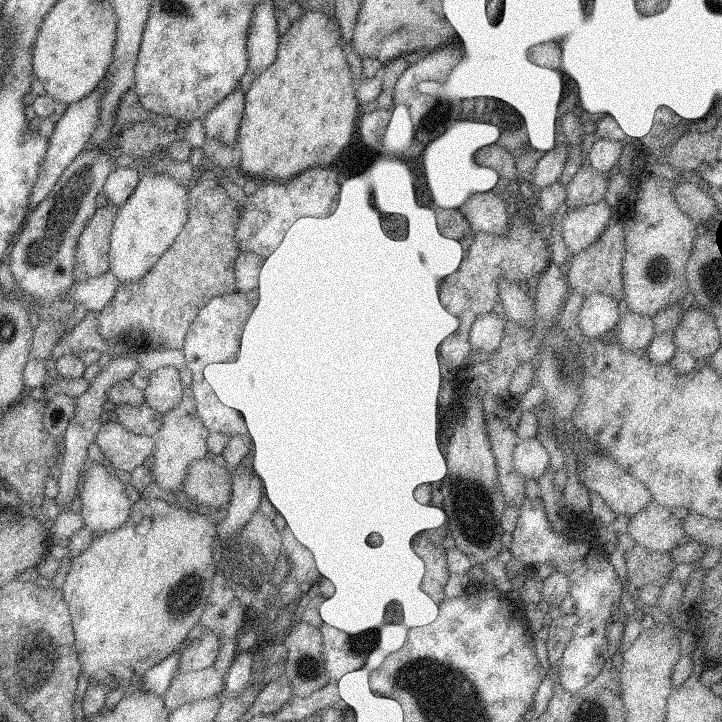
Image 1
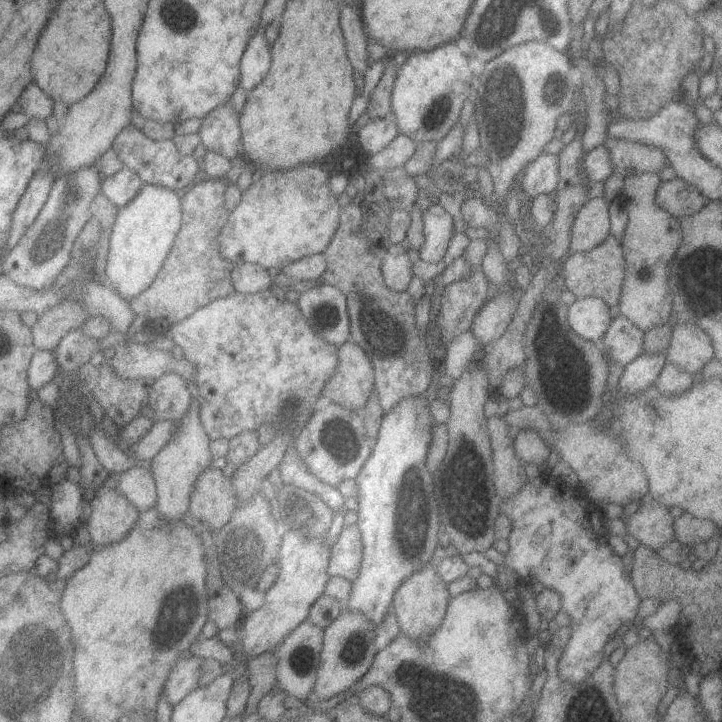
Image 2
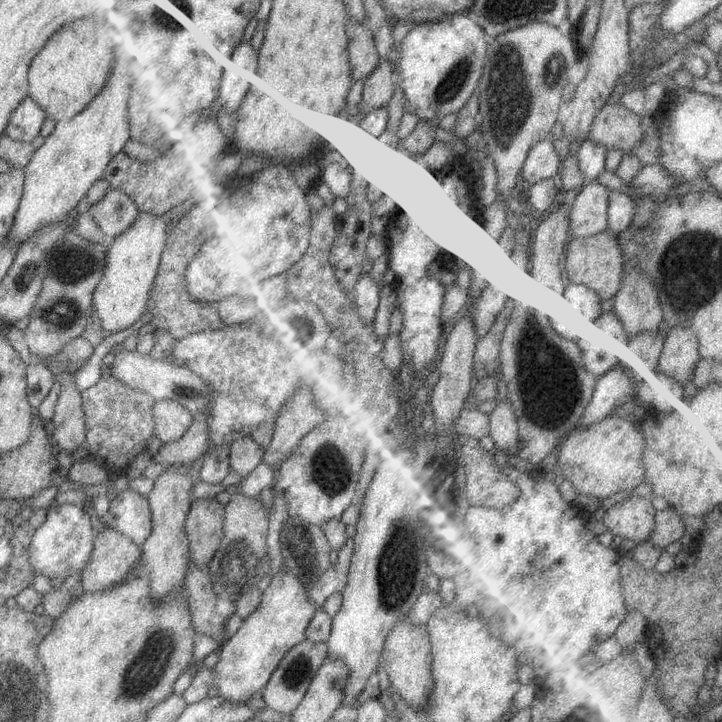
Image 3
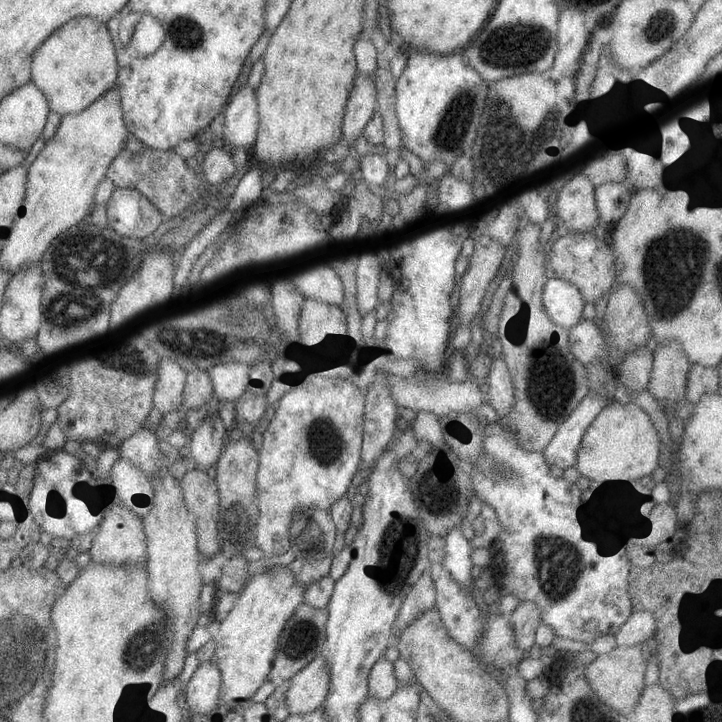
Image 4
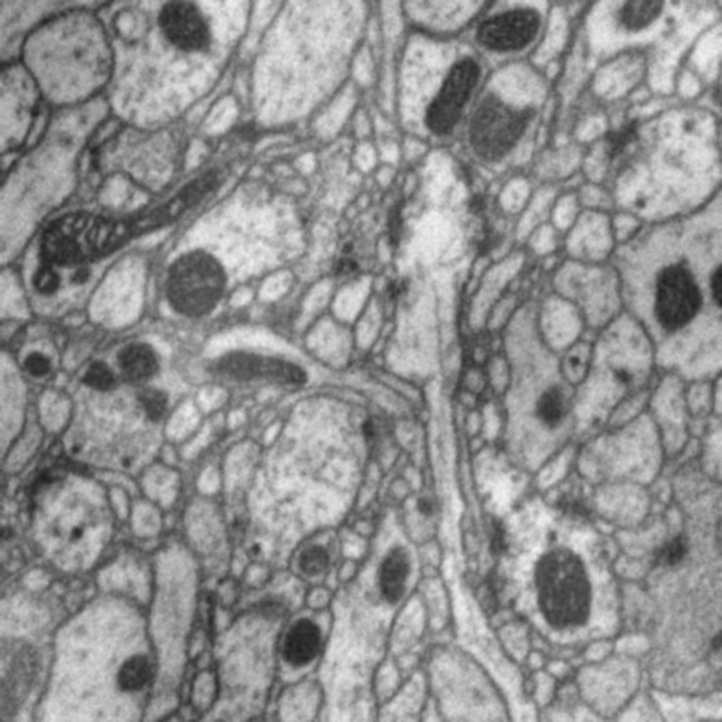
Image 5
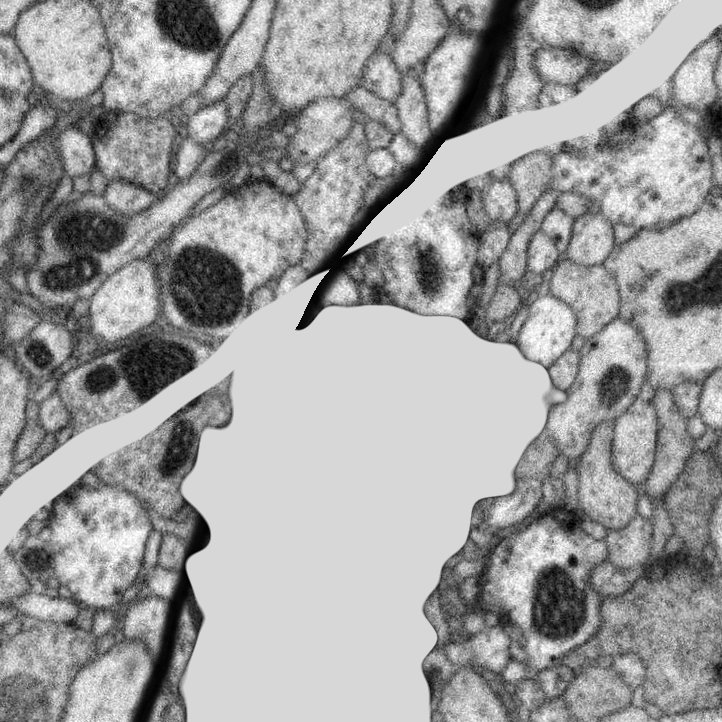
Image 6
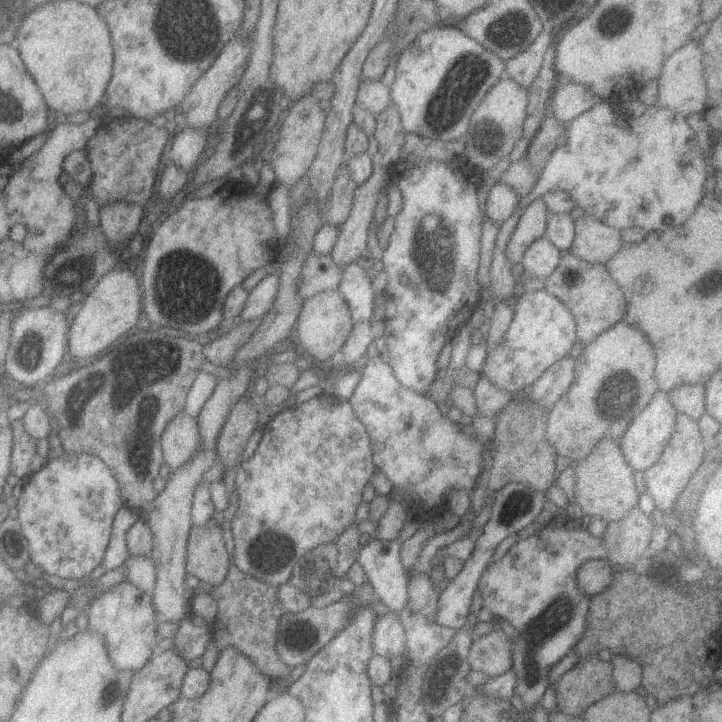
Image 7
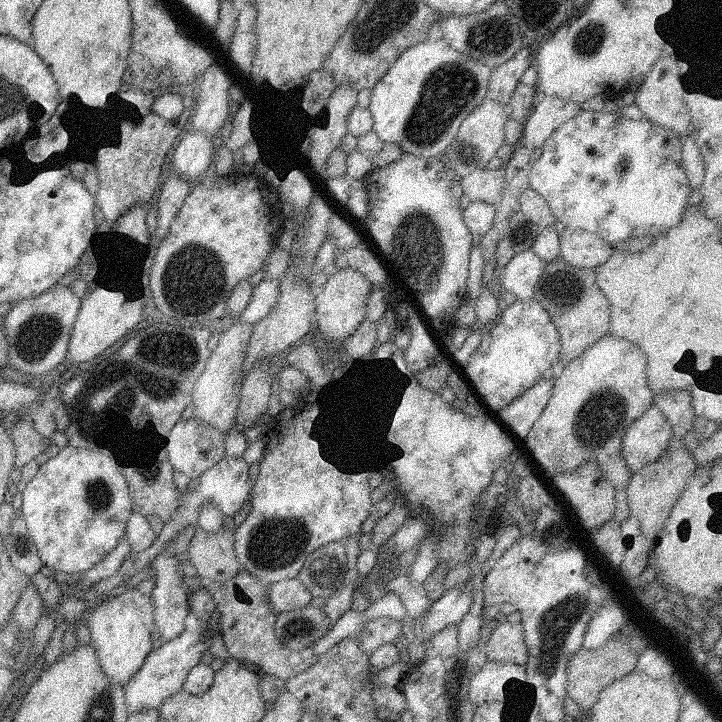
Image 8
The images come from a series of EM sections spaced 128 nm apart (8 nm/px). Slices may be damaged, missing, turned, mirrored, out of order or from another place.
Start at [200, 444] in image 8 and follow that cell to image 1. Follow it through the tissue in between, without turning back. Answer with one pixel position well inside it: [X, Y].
[165, 388]

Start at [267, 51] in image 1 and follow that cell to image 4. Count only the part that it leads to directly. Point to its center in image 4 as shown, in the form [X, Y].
[241, 124]

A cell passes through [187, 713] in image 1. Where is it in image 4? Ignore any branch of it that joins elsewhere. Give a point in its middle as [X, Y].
[203, 695]

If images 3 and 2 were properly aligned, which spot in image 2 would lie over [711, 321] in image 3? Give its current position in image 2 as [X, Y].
[713, 332]

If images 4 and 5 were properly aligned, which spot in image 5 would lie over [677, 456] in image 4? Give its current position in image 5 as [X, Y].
[681, 465]

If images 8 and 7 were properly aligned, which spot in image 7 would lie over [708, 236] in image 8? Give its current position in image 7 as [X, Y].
[717, 229]

